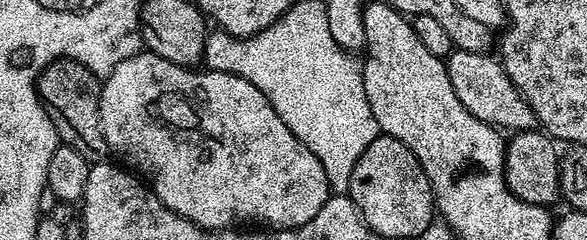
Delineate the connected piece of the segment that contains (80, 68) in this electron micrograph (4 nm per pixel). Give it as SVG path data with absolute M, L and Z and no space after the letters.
M56 59L38 76L38 94L54 125L59 142L82 153L82 157L86 157L90 165L103 163L110 155L100 120L101 86L97 72L79 59Z

